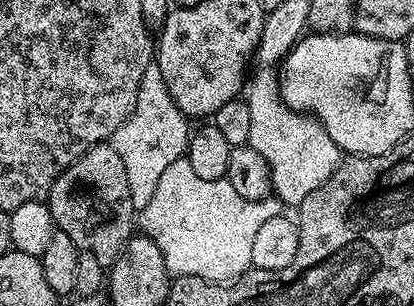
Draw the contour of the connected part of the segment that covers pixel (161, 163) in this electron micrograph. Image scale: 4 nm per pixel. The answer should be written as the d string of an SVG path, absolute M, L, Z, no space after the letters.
M157 61L150 62L148 68L144 68L144 76L140 79L140 92L136 92L136 108L132 108L128 120L124 120L120 128L116 128L112 139L116 156L120 156L124 172L128 176L128 192L132 196L134 211L140 212L148 204L148 200L152 200L152 192L156 192L156 184L160 182L160 176L164 174L168 164L176 164L176 160L183 158L191 133L191 123L186 115L180 112L180 108L176 108L168 86L164 84L164 76L160 76Z

